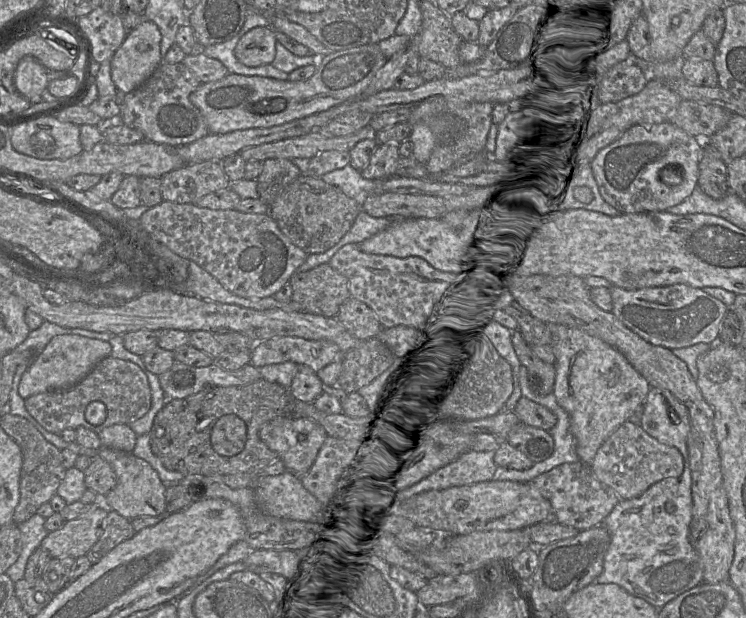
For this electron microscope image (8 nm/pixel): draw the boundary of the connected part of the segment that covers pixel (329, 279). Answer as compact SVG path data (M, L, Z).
M329 263L320 264L311 270L294 273L289 280L292 287L292 300L301 306L301 312L336 317L341 304L351 295L349 280Z

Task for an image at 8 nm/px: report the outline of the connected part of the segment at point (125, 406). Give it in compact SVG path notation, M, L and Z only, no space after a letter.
M108 356L74 386L32 395L24 404L48 432L59 434L65 429L85 427L98 434L108 426L129 425L142 418L151 407L151 389L146 375L136 364Z

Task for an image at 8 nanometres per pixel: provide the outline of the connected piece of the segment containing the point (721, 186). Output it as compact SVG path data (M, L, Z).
M703 142L697 186L714 199L721 199L730 191L727 164L713 145Z

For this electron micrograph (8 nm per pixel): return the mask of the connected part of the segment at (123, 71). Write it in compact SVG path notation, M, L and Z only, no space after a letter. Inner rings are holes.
M143 20L123 41L110 60L111 77L119 93L141 86L163 62L158 26Z

